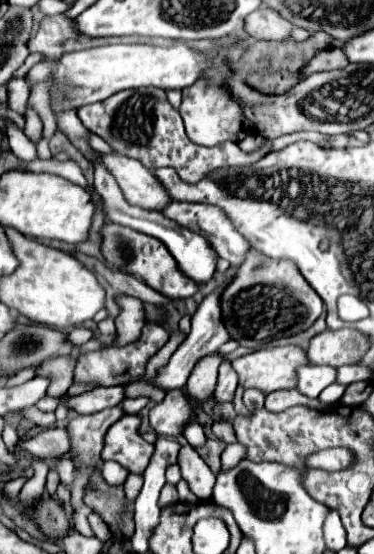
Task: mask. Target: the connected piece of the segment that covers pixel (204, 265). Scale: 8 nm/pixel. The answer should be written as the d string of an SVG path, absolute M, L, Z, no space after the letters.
M96 162L94 166L96 170L96 178L94 178L94 190L96 194L102 198L102 208L106 212L106 218L110 222L116 222L116 224L122 224L122 226L130 226L134 230L140 230L142 234L148 234L148 236L154 236L158 240L162 240L166 244L166 248L170 250L170 254L176 258L178 262L178 268L184 272L184 276L188 276L192 282L206 282L212 278L214 270L216 270L216 252L208 246L208 242L198 236L198 234L192 234L190 230L174 224L172 220L164 218L160 212L152 212L152 210L144 210L144 208L138 208L138 206L130 206L126 202L126 198L120 194L120 188L116 186L116 180L112 178L112 174L108 174L108 170L104 170L104 166L100 162Z

